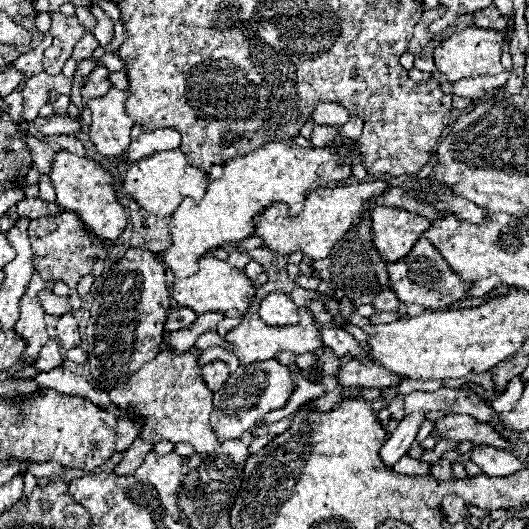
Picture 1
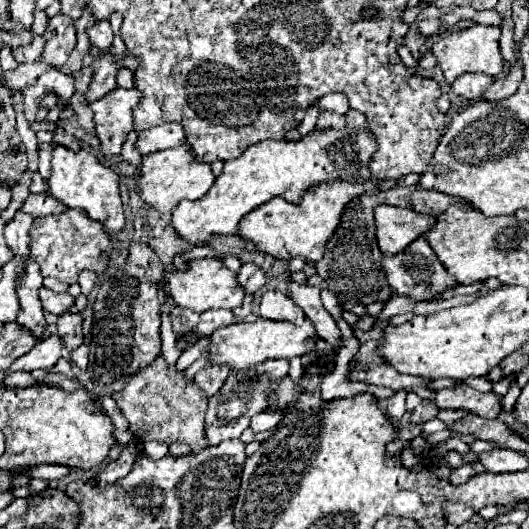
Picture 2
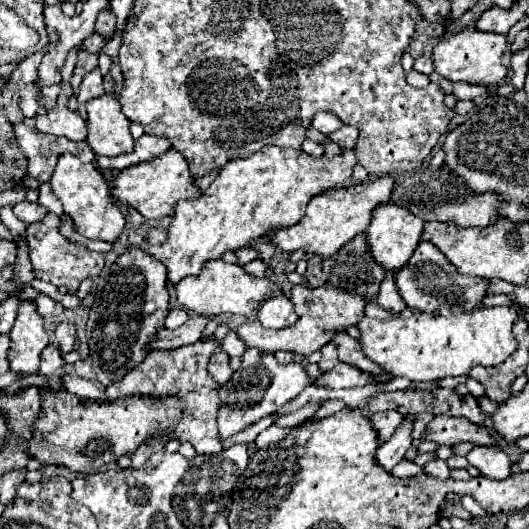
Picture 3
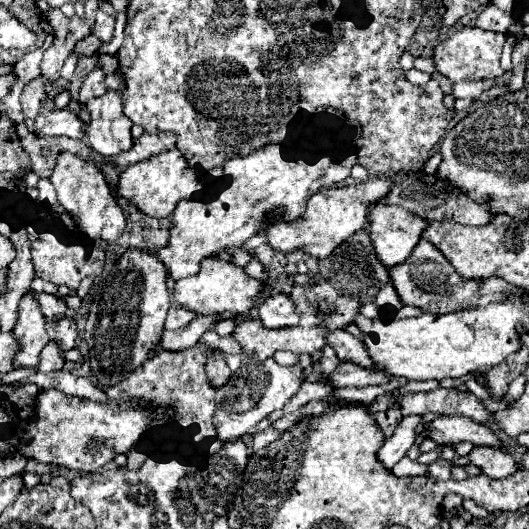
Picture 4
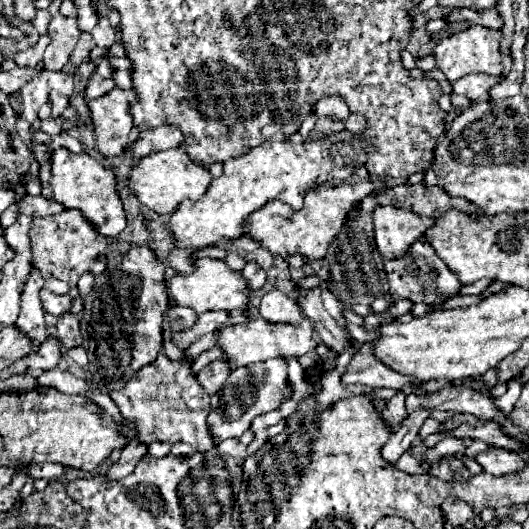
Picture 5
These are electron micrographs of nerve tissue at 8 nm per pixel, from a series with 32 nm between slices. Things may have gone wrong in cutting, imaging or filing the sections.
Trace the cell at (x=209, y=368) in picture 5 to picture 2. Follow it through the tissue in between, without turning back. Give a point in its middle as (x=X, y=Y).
(x=210, y=379)

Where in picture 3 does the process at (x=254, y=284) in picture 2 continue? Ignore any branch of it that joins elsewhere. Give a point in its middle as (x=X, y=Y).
(x=258, y=269)

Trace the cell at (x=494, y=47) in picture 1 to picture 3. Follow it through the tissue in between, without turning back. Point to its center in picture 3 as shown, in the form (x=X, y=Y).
(x=474, y=56)

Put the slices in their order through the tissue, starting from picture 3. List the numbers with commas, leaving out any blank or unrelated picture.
3, 4, 1, 5, 2

